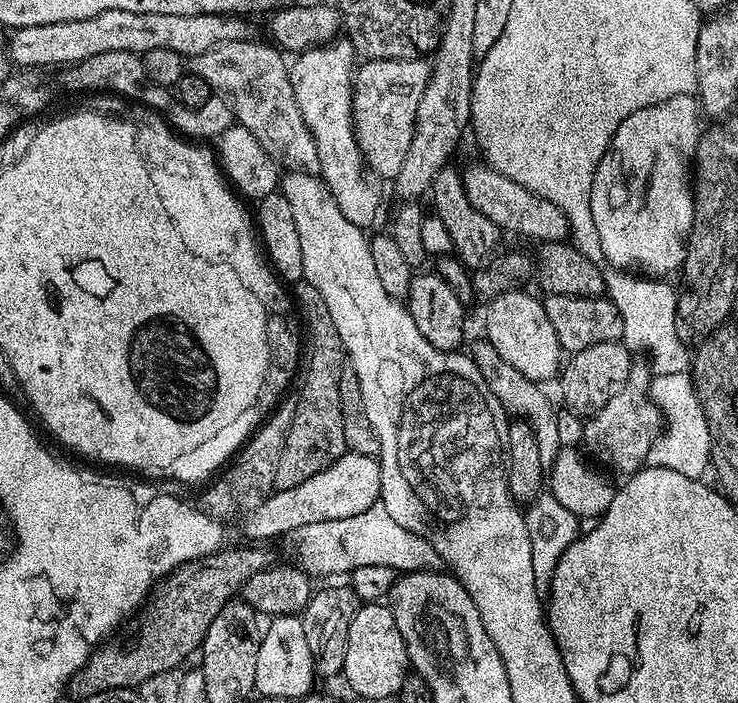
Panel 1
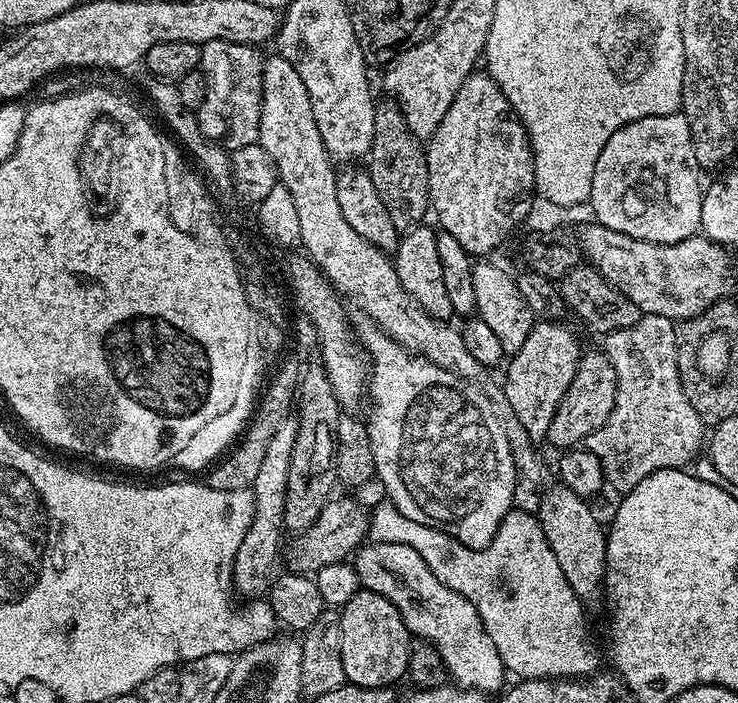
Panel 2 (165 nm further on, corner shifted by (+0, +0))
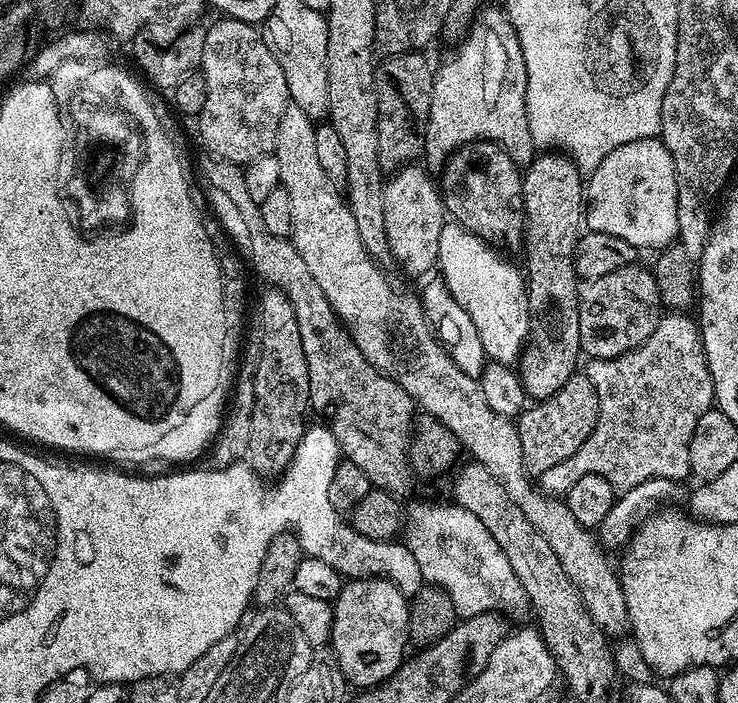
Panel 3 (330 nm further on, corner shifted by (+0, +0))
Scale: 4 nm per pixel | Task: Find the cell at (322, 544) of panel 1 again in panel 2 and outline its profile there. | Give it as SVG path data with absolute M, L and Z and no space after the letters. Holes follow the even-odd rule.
M380 498L380 501L374 506L371 505L370 508L368 540L374 544L410 546L410 550L415 550L422 557L422 562L426 562L426 566L430 566L430 574L434 574L434 578L438 578L438 582L442 582L442 586L448 586L450 590L462 594L462 598L469 600L474 606L474 610L478 612L478 618L482 620L482 626L486 626L486 634L490 634L490 642L494 642L494 650L498 650L505 669L511 675L513 672L516 678L525 680L579 680L587 678L597 671L596 656L592 653L591 646L588 645L588 632L584 629L585 605L581 604L580 599L574 594L574 590L570 590L570 582L566 582L566 574L562 574L562 566L558 566L558 558L554 558L554 550L550 550L550 542L546 542L546 534L542 530L539 519L533 513L531 516L530 513L523 512L520 506L513 507L512 511L506 514L506 518L502 518L500 529L496 531L494 538L485 548L471 548L434 526L422 526L422 522L414 522L412 519L406 518L406 514L397 510L391 500Z

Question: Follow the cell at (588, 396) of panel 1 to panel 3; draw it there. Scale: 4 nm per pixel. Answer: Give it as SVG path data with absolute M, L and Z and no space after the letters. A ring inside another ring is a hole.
M586 374L571 376L562 390L525 407L515 421L525 468L529 473L539 474L550 470L550 466L558 466L558 462L566 462L566 458L570 458L570 454L590 438L597 422L598 394L594 390L594 382L590 382Z

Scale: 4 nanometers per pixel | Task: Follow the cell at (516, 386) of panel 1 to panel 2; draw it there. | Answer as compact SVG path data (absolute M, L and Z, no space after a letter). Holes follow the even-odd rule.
M557 483L540 500L540 512L538 519L542 530L546 534L546 542L550 542L550 550L554 550L554 558L558 558L558 566L562 566L562 574L566 574L566 582L570 582L570 590L580 599L581 604L601 603L602 585L604 583L604 571L608 568L606 562L606 550L608 549L608 538L605 525L600 525L600 520L591 512L589 501L583 500L574 490L570 490L565 484Z

